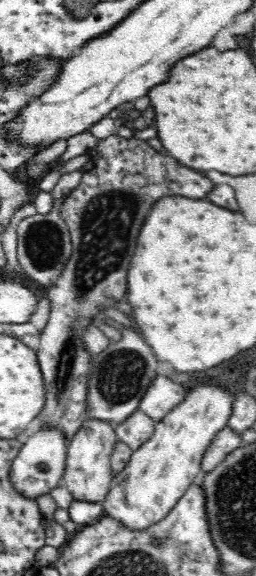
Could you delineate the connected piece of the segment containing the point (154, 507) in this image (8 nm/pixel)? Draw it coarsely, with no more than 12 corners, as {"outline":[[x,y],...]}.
{"outline":[[199,385],[156,423],[101,503],[133,531],[200,480],[227,425],[225,387]]}

